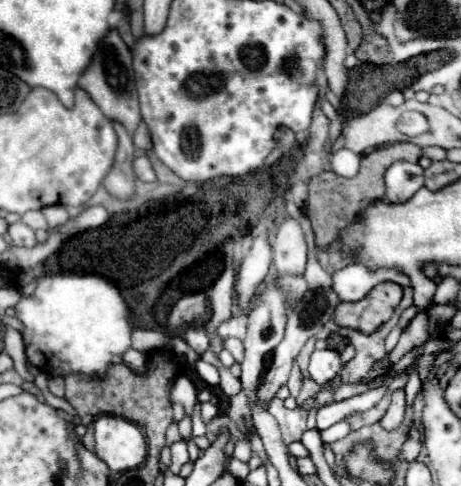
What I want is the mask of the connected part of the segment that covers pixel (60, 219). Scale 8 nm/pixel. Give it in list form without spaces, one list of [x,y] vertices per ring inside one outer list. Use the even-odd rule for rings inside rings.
[[[51,205],[51,207],[45,207],[45,209],[43,209],[43,215],[45,215],[49,227],[59,227],[59,225],[63,225],[63,223],[69,221],[69,213],[65,211],[63,205]]]

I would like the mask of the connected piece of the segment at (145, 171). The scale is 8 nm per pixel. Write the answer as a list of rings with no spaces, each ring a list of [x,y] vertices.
[[[147,155],[135,157],[135,175],[137,175],[137,179],[141,179],[141,181],[157,181],[155,171],[153,171],[151,161],[149,161]]]

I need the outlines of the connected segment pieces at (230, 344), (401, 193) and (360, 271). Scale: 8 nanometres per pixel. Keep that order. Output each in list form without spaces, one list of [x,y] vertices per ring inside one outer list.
[[[225,339],[223,341],[225,347],[231,351],[231,355],[235,357],[237,363],[243,363],[243,357],[245,357],[245,349],[243,349],[243,343],[239,339]]]
[[[393,163],[385,173],[385,185],[387,201],[405,203],[423,187],[423,169],[417,163]]]
[[[351,263],[333,273],[333,289],[341,301],[361,301],[375,285],[395,281],[401,287],[411,287],[411,279],[395,269],[369,269],[361,263]]]

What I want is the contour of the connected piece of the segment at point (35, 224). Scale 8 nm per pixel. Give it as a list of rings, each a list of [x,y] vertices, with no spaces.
[[[29,211],[27,215],[23,215],[23,221],[25,221],[29,227],[33,227],[33,229],[47,229],[47,223],[45,223],[41,211]]]

